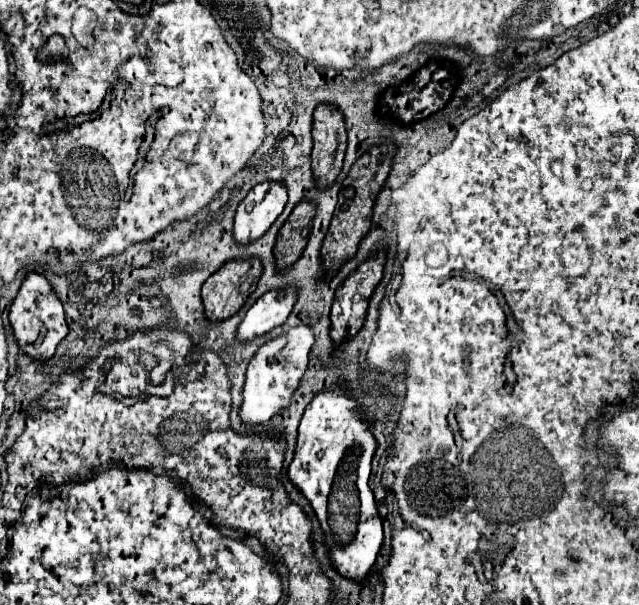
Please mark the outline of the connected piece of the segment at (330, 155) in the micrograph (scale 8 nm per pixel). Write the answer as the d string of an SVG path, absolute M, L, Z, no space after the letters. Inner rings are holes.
M318 104L314 110L312 136L312 170L318 186L326 188L334 184L344 162L346 124L342 112L332 104Z

